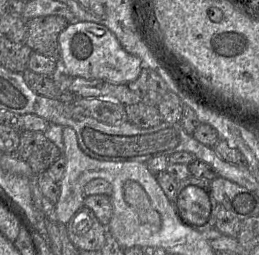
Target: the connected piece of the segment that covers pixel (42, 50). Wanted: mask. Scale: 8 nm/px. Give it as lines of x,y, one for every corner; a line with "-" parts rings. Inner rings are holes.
40,16
27,20
24,43
32,52
57,62
60,60
58,37
68,24
60,16

